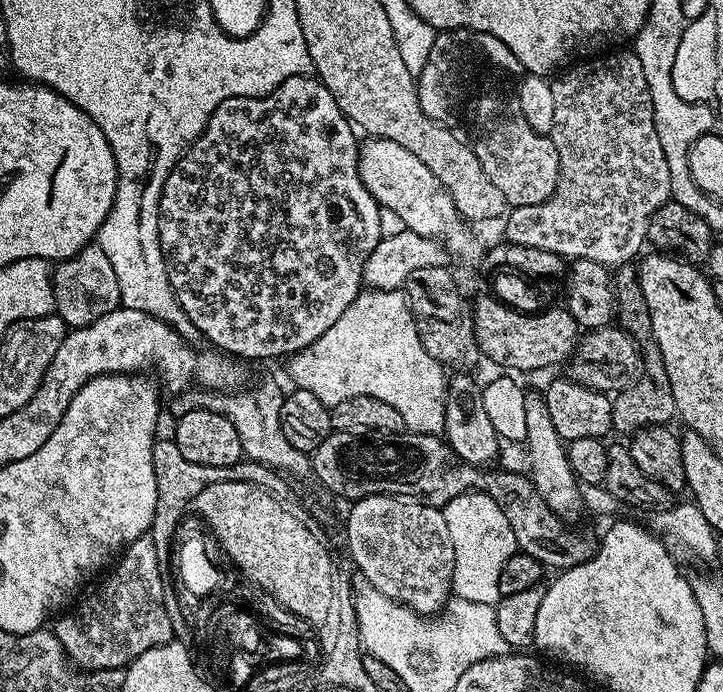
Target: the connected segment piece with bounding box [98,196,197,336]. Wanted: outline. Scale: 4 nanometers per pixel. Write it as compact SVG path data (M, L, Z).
M152 196L152 228L144 228L144 210L120 212L120 203L115 201L111 214L100 227L98 243L106 258L110 258L114 274L118 274L118 290L123 307L156 316L182 336L187 332L197 332L188 313L176 300L174 287L168 281L170 272L166 267L164 251L160 248L160 196Z

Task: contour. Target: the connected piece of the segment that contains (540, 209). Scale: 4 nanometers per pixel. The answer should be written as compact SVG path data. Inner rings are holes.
M632 50L620 52L617 56L608 55L612 54L573 63L564 70L569 72L561 71L555 77L557 80L551 81L554 120L550 135L558 150L560 177L556 191L546 202L512 208L507 213L503 221L503 239L507 243L546 250L572 260L593 260L605 266L624 264L627 260L637 259L636 251L646 244L648 220L661 206L669 203L672 190L670 166L658 138L642 62Z

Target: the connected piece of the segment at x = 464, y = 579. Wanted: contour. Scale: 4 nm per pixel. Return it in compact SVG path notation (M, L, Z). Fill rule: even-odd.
M467 490L443 506L447 529L454 546L454 572L452 589L466 602L497 604L501 595L498 582L502 578L502 566L518 552L515 530L506 520L501 501L484 492Z

